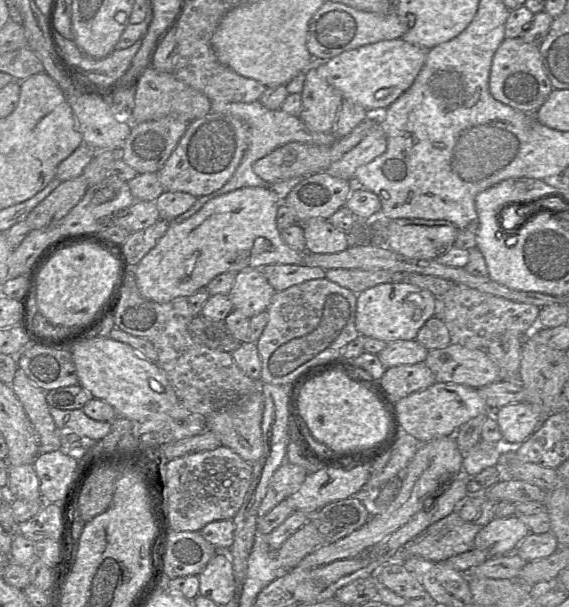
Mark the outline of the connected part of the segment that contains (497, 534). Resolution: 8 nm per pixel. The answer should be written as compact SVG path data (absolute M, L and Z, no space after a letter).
M515 515L494 518L481 527L474 540L474 548L489 557L511 554L518 544L530 534L529 528Z

